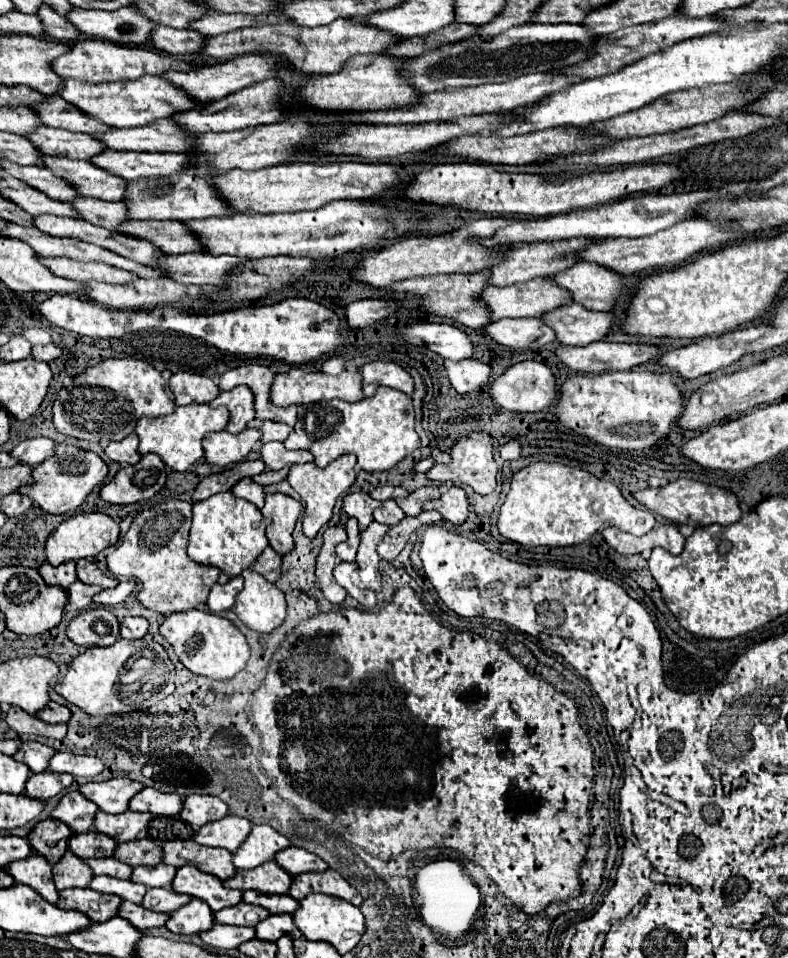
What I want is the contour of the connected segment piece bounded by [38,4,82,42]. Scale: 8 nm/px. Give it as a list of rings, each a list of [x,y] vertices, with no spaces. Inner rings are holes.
[[[48,4],[40,6],[38,16],[40,16],[40,20],[44,20],[44,28],[50,38],[64,40],[64,42],[72,42],[72,40],[82,38],[82,32],[72,28],[72,24],[64,16],[60,16],[52,8],[48,8]]]

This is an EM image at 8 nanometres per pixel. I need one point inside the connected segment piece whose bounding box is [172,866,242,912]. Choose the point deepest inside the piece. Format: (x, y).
(189, 880)

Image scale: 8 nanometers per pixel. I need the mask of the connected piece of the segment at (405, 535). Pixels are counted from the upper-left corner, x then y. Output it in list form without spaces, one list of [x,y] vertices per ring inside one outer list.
[[[406,516],[400,524],[392,526],[392,528],[388,530],[388,534],[382,538],[382,542],[378,544],[378,556],[380,556],[382,560],[392,562],[392,560],[400,554],[400,550],[406,546],[410,534],[412,534],[414,530],[418,530],[420,526],[422,526],[422,522],[420,522],[418,518],[408,518],[408,516]]]

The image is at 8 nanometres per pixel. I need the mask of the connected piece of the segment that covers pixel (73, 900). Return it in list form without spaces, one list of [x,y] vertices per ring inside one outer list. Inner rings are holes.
[[[68,888],[60,892],[58,906],[66,910],[80,910],[94,922],[106,922],[118,916],[120,896],[102,894],[90,888]]]

